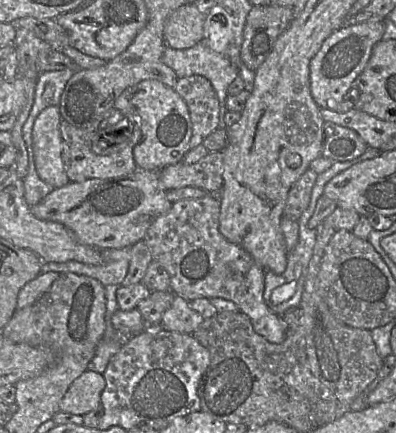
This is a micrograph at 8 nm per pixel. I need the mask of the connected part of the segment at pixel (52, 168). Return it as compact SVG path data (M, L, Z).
M48 106L35 119L32 144L36 171L41 180L54 188L68 184L69 178L62 161L62 137L59 106Z

